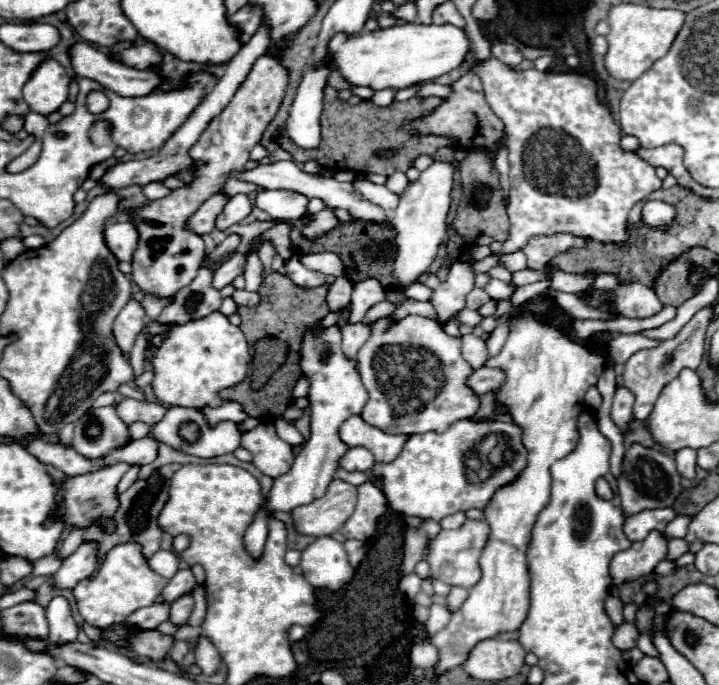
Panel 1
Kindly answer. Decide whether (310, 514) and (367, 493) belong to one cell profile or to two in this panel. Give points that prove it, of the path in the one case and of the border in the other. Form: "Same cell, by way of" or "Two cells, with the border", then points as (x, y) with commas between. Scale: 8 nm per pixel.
Two cells, with the border (338, 536), (346, 520), (354, 513), (357, 504), (357, 487)

